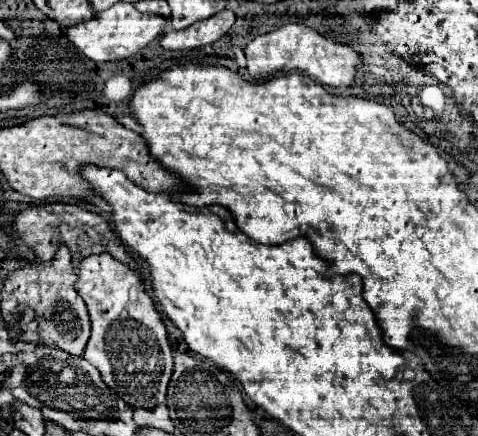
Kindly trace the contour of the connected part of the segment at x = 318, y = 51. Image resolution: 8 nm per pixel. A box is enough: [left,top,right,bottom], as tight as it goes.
[244,24,360,86]

